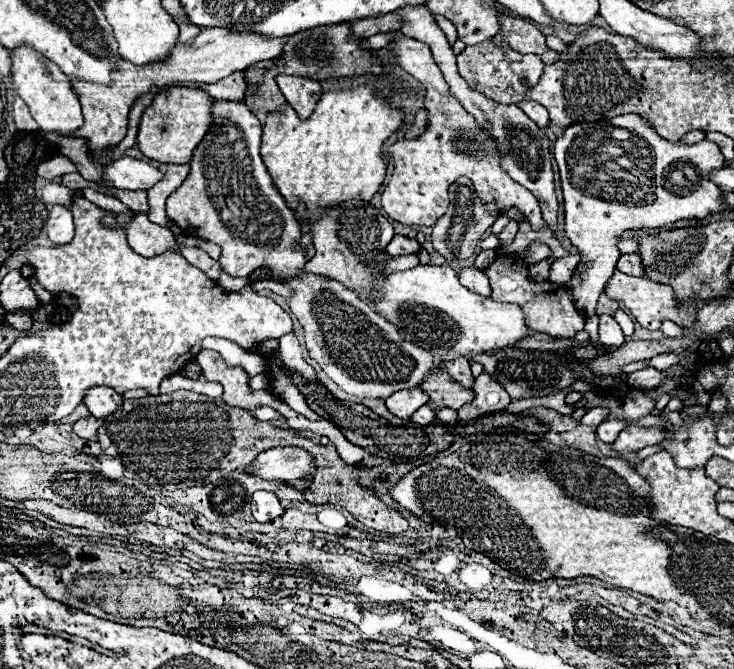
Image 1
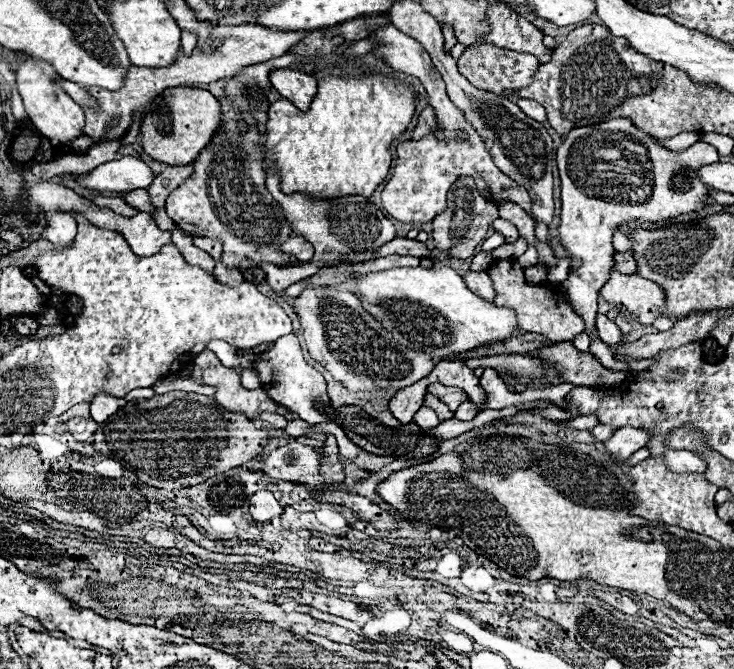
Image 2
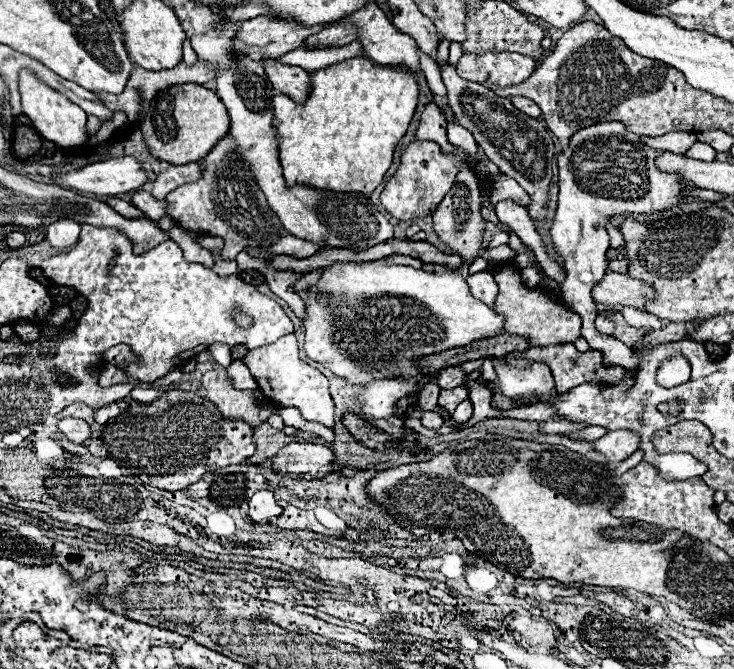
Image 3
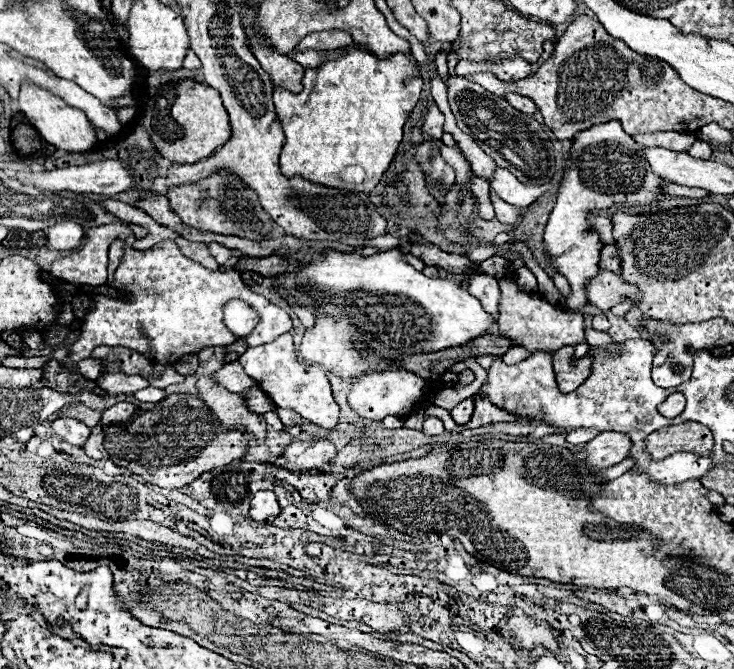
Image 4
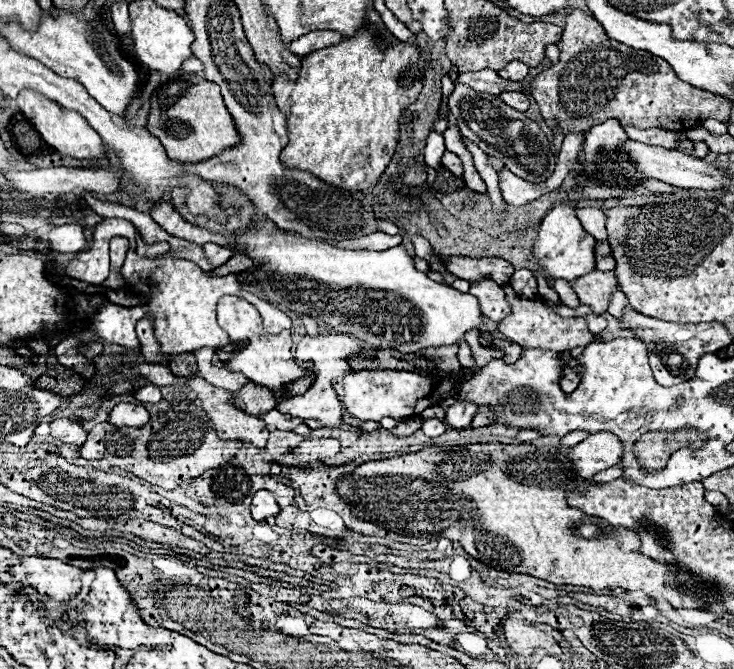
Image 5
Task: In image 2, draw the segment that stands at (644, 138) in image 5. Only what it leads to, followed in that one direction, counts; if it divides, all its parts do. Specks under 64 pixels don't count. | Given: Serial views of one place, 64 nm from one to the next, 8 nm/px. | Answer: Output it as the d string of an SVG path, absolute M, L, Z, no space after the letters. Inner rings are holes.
M680 132L672 138L666 138L666 140L660 140L660 144L664 144L664 148L668 146L670 150L684 150L684 148L690 148L692 144L696 144L700 140L700 134L698 132Z

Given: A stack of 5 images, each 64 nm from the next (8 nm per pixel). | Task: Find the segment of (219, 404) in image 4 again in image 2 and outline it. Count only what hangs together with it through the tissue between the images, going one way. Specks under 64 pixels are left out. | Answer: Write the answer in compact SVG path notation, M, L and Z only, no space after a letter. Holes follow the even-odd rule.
M205 349L193 359L194 364L204 368L204 384L214 386L216 394L214 400L228 412L242 412L248 420L256 420L262 412L274 412L284 414L286 408L280 408L280 404L272 404L268 396L264 396L264 390L246 390L240 384L240 374L232 368L226 368L220 364L216 354L212 350Z

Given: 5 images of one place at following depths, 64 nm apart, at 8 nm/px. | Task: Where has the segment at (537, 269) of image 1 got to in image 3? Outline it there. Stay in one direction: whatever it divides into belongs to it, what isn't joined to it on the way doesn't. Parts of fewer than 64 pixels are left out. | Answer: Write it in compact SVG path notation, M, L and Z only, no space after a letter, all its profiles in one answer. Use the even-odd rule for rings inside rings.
M524 268L524 270L520 270L520 274L522 274L522 282L524 282L528 288L536 288L536 286L540 284L540 280L542 280L536 268Z

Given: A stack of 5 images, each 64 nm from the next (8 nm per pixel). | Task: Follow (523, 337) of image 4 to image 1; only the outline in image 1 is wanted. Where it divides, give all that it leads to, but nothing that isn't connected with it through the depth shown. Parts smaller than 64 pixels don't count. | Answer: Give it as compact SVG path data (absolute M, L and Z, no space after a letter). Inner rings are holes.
M500 256L492 266L484 270L490 278L492 286L492 300L496 302L510 302L518 304L524 312L526 326L534 332L544 332L552 338L572 338L576 332L584 330L586 318L576 310L572 298L568 296L568 290L564 284L556 282L532 282L528 280L528 266L522 262L522 258L514 256Z

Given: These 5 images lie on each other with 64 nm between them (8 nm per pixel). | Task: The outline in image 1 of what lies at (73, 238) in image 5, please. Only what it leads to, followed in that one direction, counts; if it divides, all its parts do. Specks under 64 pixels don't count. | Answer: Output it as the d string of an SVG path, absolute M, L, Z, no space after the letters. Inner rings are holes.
M52 206L46 220L46 234L54 244L68 244L74 238L74 218L64 206Z

